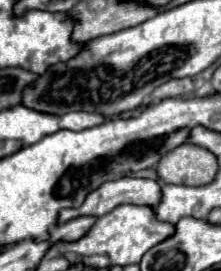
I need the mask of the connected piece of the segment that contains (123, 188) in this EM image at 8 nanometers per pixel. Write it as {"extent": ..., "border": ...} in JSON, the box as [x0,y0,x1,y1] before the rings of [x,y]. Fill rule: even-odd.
{"extent":[58,177,162,223],"border":[[[120,177],[116,181],[106,181],[76,209],[62,209],[58,213],[58,223],[66,223],[80,215],[102,217],[118,205],[158,205],[162,199],[162,187],[154,179],[138,179],[138,177]]]}

